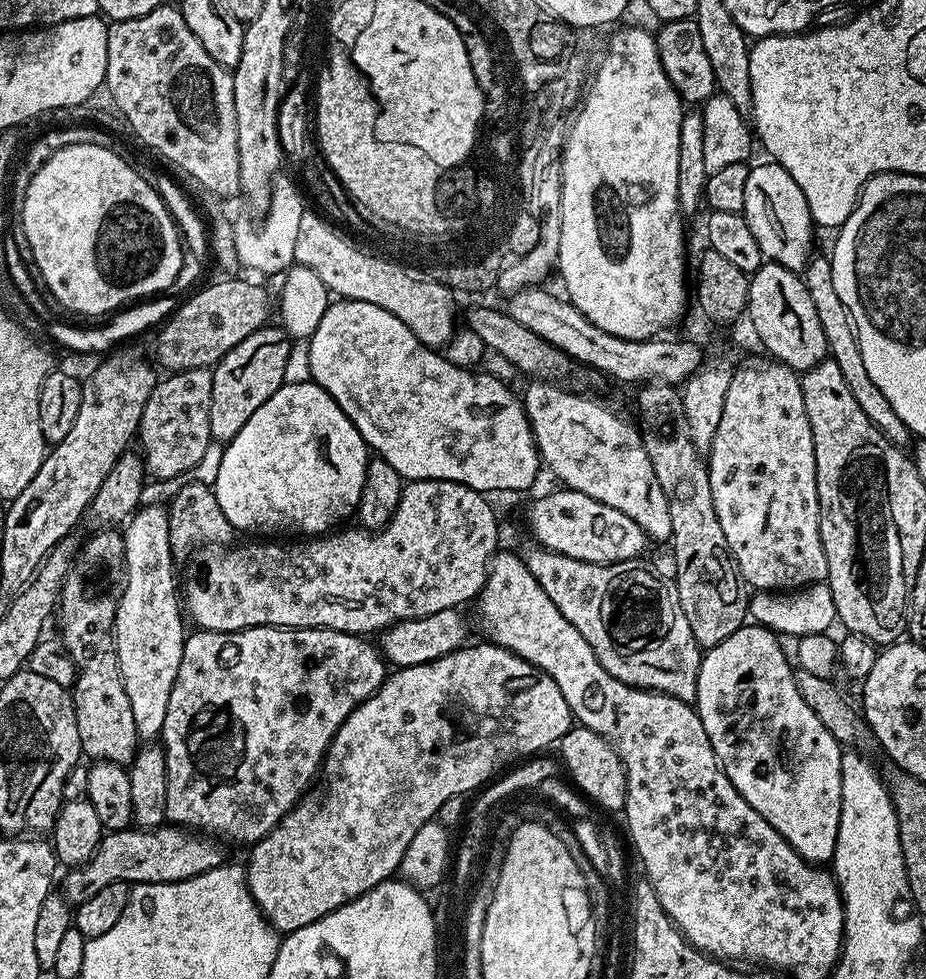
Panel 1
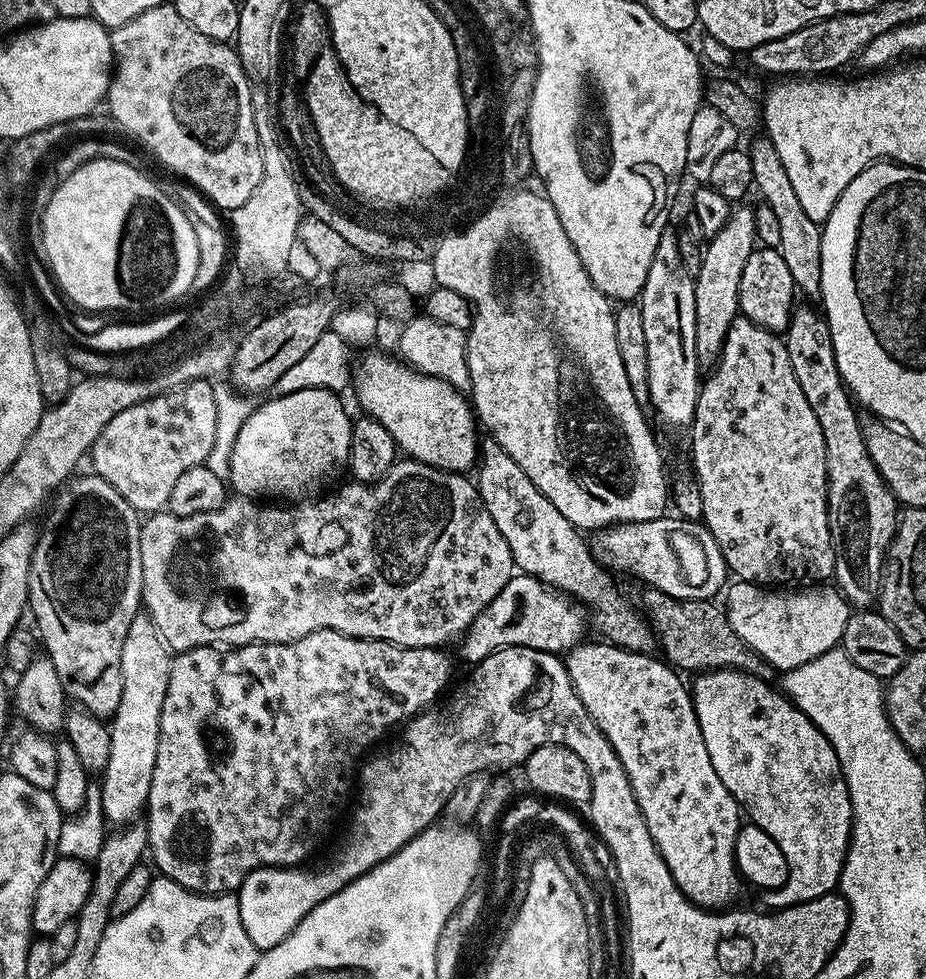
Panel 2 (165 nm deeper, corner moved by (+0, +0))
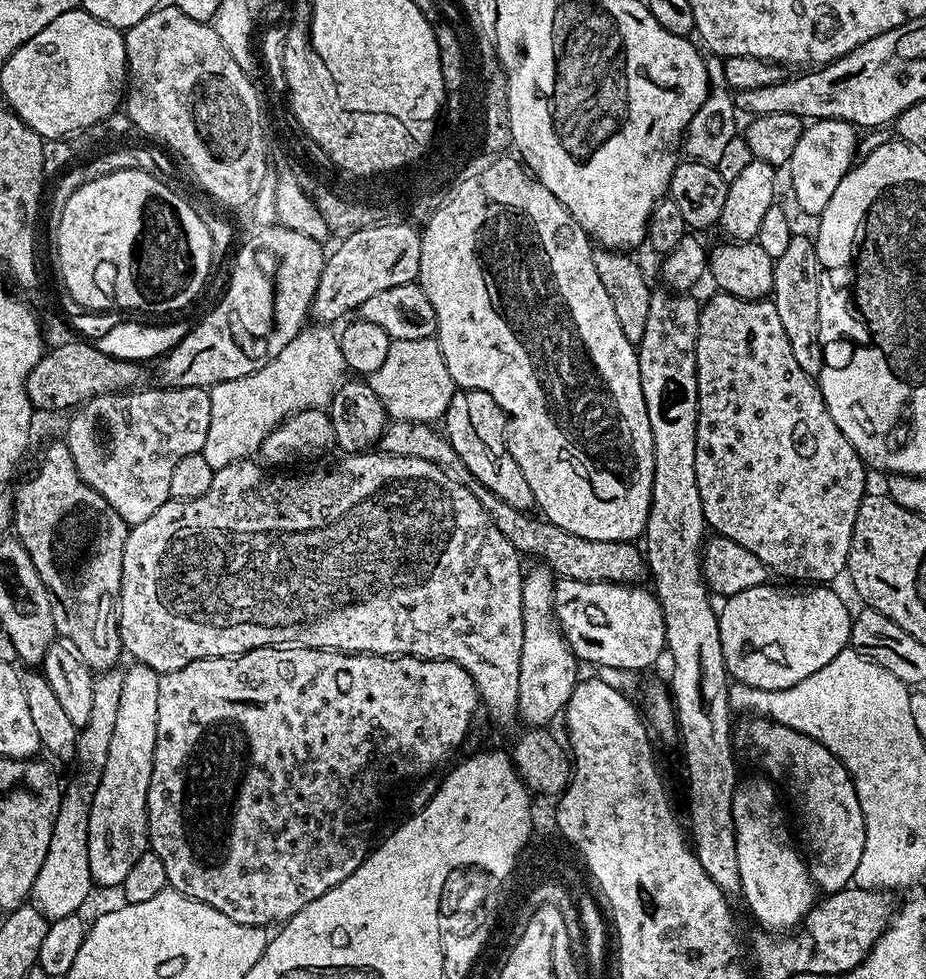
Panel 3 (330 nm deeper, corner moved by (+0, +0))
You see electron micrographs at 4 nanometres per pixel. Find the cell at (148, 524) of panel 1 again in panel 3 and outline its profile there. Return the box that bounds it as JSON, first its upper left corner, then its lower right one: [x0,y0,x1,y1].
[88,663,161,889]

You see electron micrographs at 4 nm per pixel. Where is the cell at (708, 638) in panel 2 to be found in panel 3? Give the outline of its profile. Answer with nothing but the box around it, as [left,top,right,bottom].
[378,420,649,584]

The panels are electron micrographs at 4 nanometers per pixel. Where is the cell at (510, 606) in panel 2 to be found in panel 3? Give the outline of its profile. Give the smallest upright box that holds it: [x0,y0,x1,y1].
[552,580,665,672]

